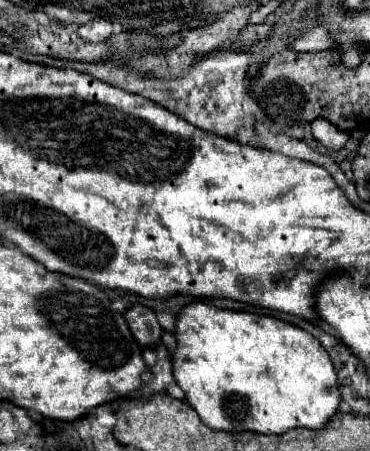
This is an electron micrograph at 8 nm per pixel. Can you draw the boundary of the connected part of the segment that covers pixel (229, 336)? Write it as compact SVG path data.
M196 301L182 307L176 315L174 339L176 349L170 351L174 379L184 391L186 401L210 429L280 435L296 427L320 429L338 411L340 391L328 353L310 333L292 323L280 321L272 315L218 309Z

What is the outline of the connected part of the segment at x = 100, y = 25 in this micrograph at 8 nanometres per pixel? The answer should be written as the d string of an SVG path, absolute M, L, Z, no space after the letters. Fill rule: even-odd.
M94 19L94 21L88 21L84 25L78 27L78 35L84 39L84 41L108 41L112 33L112 25L104 19Z

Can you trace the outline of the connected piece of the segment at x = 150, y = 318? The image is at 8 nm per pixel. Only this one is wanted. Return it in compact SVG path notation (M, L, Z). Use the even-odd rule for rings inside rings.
M134 305L124 313L124 319L134 335L134 339L142 345L148 347L152 343L156 343L162 335L162 327L156 321L156 315L152 309L144 307L144 305Z

